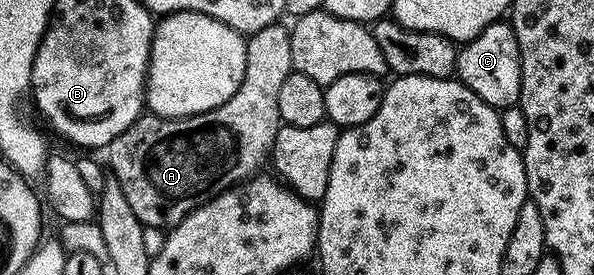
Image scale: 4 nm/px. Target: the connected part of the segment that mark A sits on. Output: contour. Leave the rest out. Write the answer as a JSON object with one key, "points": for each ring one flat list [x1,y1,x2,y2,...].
{"points":[[276,21,265,25,265,29,255,32,254,35,247,39,247,56,245,57,245,77,241,81,241,85,237,89,237,93,233,93,233,97,229,97,229,101,225,101,217,109,206,111,200,115,190,115,184,119,162,119,160,115,152,115,144,113,139,116,139,120,133,125,129,125,129,129,125,129,125,133,121,133,113,142,108,143,105,148,106,166,109,168,110,174,117,177,117,181,121,181,121,193,125,193,125,197,129,200,129,209,133,209,133,213,137,213,137,217,142,221,144,228,162,227,170,229,181,222,185,216,195,207,200,207,202,203,207,203,213,197,217,197,223,191,228,191,254,176,255,171,264,162,268,162,271,150,275,144,275,138,283,123,281,117,281,109,277,106,277,101,281,94,281,85,285,81,285,77,289,77,293,70,291,65,291,32,286,26,282,27,282,22]]}

